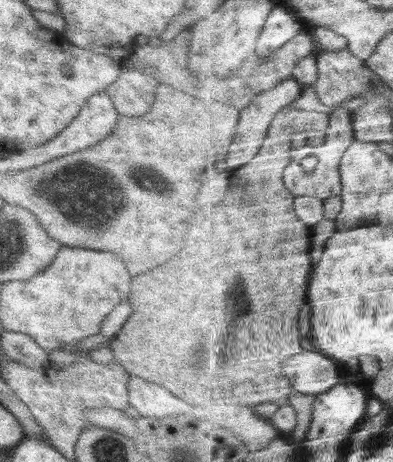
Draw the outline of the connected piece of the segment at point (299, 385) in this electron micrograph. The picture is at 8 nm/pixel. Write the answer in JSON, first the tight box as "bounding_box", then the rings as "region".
{"bounding_box":[286,350,342,395],"region":[[[318,350],[304,351],[287,360],[286,375],[292,380],[296,392],[320,395],[342,382],[337,361]]]}

